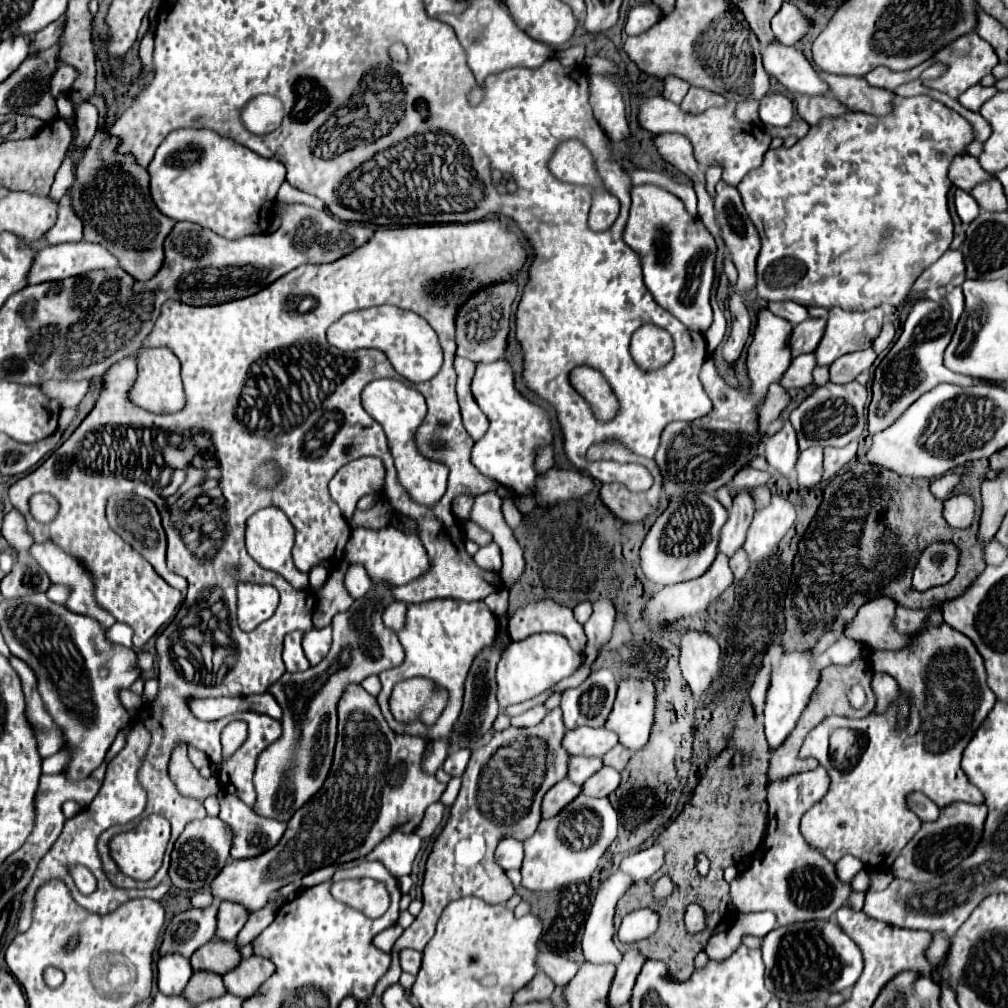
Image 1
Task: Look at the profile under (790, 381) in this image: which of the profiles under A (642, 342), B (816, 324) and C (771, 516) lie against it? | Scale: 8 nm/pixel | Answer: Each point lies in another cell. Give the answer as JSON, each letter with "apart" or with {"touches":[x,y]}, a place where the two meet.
{"A":"apart","B":{"touches":[803,353]},"C":"apart"}

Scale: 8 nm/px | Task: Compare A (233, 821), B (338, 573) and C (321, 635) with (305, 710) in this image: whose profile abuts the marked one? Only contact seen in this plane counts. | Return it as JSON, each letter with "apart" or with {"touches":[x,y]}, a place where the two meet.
{"A":{"touches":[267,817]},"B":{"touches":[341,611]},"C":{"touches":[329,648]}}

